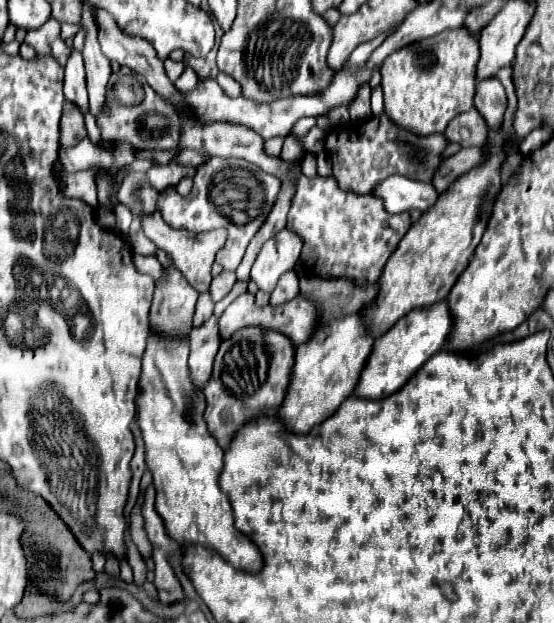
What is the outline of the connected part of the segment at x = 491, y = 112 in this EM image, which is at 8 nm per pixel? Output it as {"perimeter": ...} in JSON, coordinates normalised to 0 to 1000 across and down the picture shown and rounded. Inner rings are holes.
{"perimeter":[[[899,127],[863,130],[856,172],[874,188],[884,207],[899,204],[910,194],[910,178],[913,178],[913,149],[910,149],[906,133]]]}

